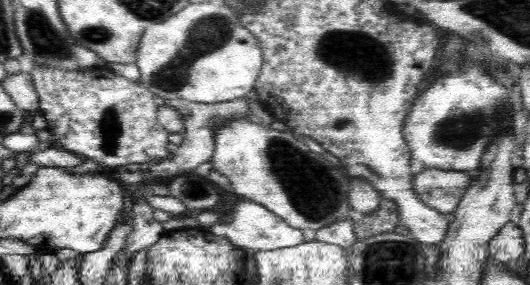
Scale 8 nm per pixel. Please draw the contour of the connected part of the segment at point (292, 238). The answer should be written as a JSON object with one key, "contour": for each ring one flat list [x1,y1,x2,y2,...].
{"contour":[[246,198,238,201,238,204,232,209,232,217,231,223,216,222,212,225,211,232,228,238,233,244,241,248,253,249,255,252,287,248,304,243,309,238,306,231,288,225,284,219,266,209,264,205]]}

